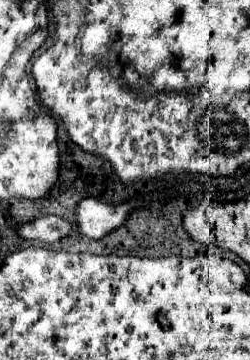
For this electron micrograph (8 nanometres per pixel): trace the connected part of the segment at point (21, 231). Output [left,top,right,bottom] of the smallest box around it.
[18,215,72,243]

